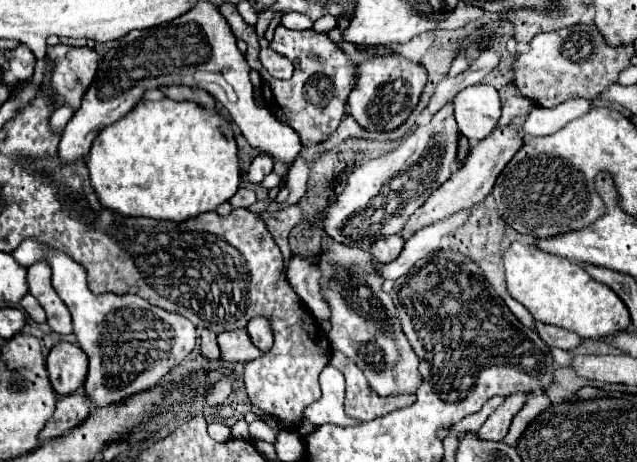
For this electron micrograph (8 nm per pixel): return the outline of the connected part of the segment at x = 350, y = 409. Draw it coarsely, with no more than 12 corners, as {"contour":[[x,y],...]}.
{"contour":[[340,351],[330,363],[346,377],[346,415],[370,421],[398,407],[414,395],[378,397],[352,359]]}

